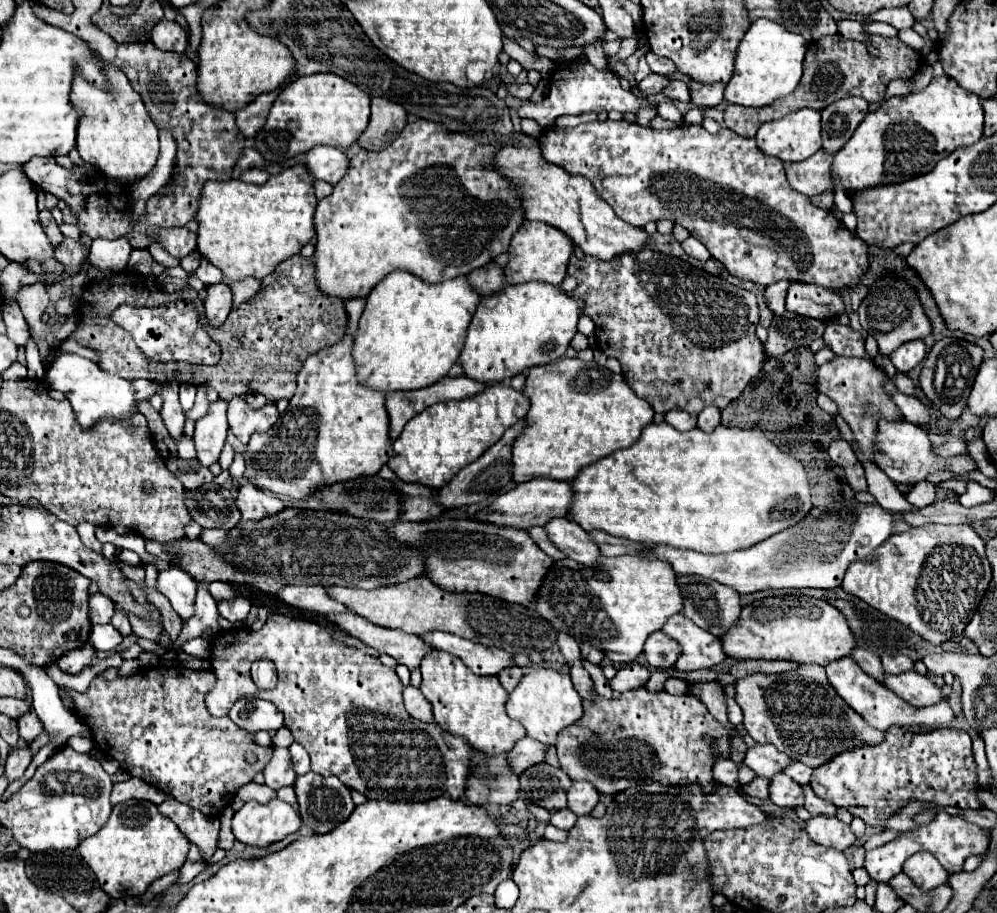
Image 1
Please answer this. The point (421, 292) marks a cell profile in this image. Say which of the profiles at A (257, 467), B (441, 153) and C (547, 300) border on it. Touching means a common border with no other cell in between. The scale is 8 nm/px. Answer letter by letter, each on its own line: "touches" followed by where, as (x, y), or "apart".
A: touches (356, 371)
B: touches (414, 276)
C: touches (467, 330)

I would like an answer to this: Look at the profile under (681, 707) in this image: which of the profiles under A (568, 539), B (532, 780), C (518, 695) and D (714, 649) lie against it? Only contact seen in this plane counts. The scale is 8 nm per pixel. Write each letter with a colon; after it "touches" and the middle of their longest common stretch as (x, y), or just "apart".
A: apart
B: touches (566, 773)
C: touches (571, 724)
D: apart

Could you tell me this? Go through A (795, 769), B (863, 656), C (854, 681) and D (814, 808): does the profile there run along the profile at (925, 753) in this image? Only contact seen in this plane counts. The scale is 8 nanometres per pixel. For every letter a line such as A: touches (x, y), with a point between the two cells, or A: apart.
A: touches (810, 777)
B: apart
C: touches (898, 726)
D: touches (822, 797)

